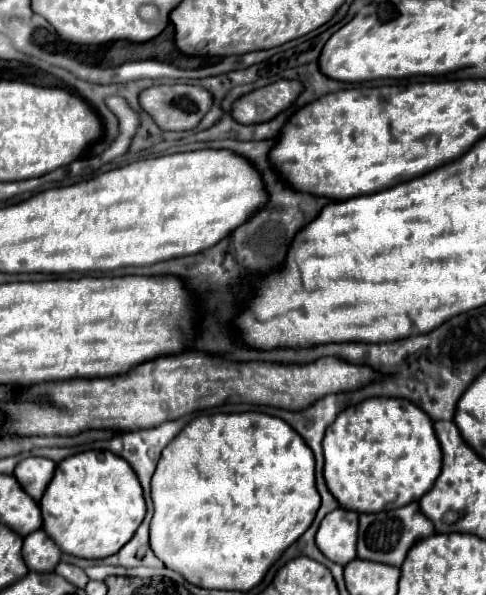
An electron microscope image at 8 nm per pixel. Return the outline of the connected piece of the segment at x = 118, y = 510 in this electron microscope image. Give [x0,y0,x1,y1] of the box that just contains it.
[39,449,145,559]

